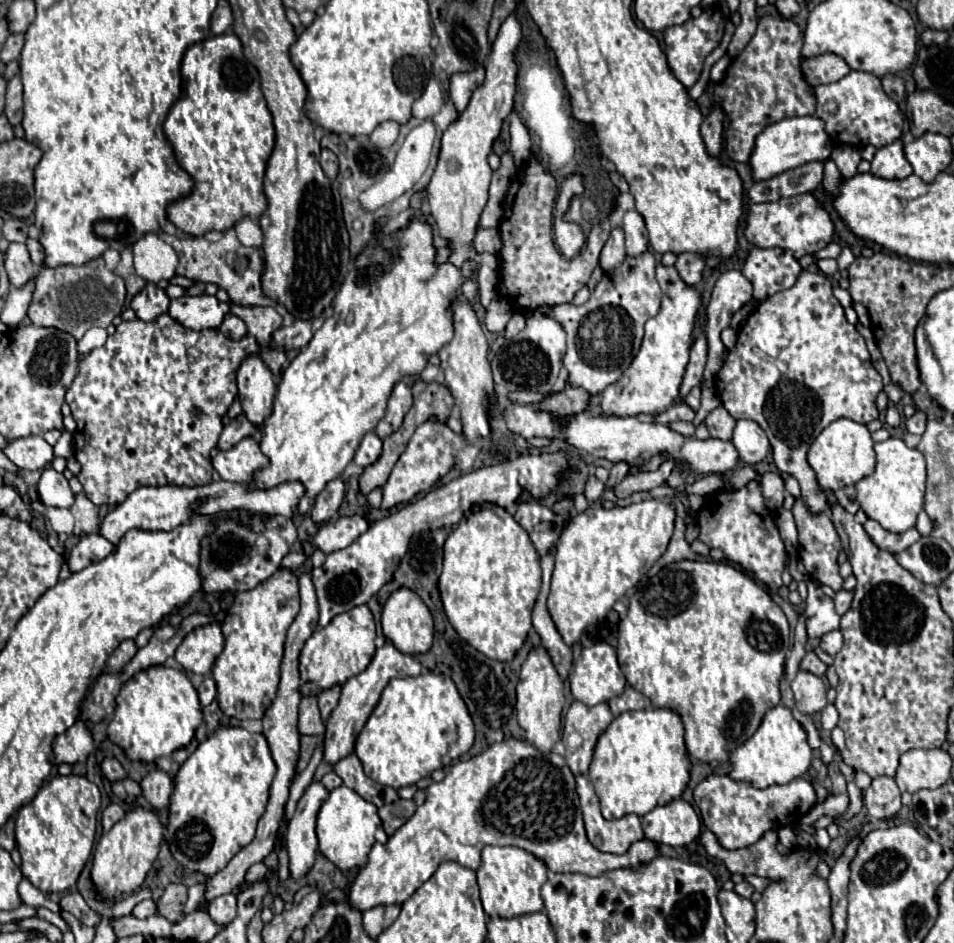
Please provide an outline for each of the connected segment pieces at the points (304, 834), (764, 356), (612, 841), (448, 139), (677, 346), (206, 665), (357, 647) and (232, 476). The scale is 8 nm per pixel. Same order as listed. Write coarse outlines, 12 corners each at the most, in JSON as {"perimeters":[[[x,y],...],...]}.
{"perimeters":[[[312,782],[288,822],[290,876],[314,866],[316,814],[328,790]],[[822,272],[762,300],[716,376],[812,514],[806,454],[882,378]],[[586,774],[576,792],[588,840],[598,850],[624,854],[644,838],[636,814],[604,820]],[[510,14],[484,64],[484,84],[442,136],[426,190],[450,262],[470,242],[486,206],[486,158],[514,108]],[[656,268],[662,306],[602,392],[602,416],[662,414],[680,398],[700,294]],[[220,626],[192,630],[174,658],[186,672],[204,676],[224,648]],[[366,604],[334,616],[300,656],[302,694],[368,666],[376,624]],[[248,436],[218,450],[212,464],[222,480],[246,484],[268,466]]]}

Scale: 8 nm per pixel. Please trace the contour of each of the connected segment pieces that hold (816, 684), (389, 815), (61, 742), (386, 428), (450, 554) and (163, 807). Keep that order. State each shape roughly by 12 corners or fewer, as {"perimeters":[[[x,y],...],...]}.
{"perimeters":[[[800,670],[792,682],[796,710],[820,712],[826,684],[820,676]],[[412,800],[378,808],[384,832],[392,836],[414,814]],[[84,720],[54,740],[58,764],[84,762],[94,740]],[[398,382],[388,400],[386,416],[376,434],[390,436],[402,426],[412,406],[412,390]],[[474,504],[438,578],[460,638],[522,648],[540,584],[526,530]],[[150,770],[140,782],[148,804],[166,812],[172,778]]]}

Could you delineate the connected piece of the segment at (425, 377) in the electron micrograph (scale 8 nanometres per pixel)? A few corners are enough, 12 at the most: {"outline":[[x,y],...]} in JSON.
{"outline":[[428,363],[420,373],[425,383],[442,376],[439,366]]}

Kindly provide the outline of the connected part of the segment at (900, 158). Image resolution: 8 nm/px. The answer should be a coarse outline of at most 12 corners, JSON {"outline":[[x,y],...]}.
{"outline":[[902,140],[876,150],[872,174],[906,178],[912,166]]}

